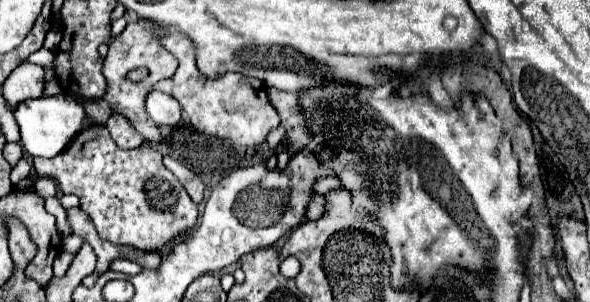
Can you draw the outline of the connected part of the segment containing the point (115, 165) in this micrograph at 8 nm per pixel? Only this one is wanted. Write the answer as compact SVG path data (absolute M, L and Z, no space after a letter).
M92 126L82 130L74 142L54 158L34 158L34 170L38 176L50 176L58 182L64 194L76 194L80 198L80 208L86 212L96 226L102 240L120 246L132 246L144 252L158 252L168 246L174 238L196 226L198 206L190 200L176 176L162 164L162 154L150 144L142 144L132 150L122 150L110 138L106 126Z

